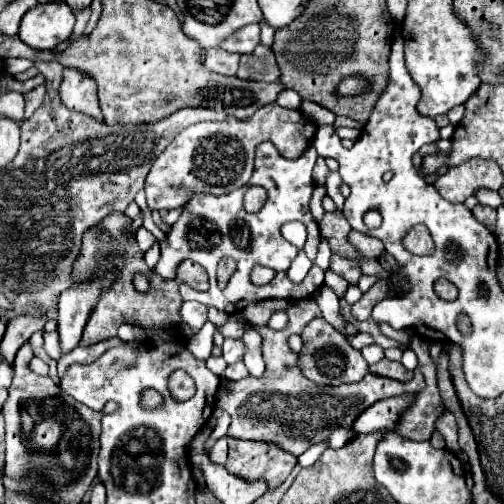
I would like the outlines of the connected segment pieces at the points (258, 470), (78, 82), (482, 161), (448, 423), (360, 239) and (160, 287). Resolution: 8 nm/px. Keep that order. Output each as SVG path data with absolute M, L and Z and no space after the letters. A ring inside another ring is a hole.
M228 436L228 472L236 476L258 480L268 480L270 490L278 488L296 466L296 456L272 446L272 444L258 444L236 440Z
M64 68L60 98L64 100L66 108L102 120L102 112L98 108L98 96L96 96L96 82L90 74L80 72L76 68Z
M470 158L436 180L436 190L450 202L464 202L468 196L474 196L480 188L500 190L502 188L502 170L494 160L488 158Z
M444 412L444 416L440 416L440 424L438 424L438 432L444 436L446 446L450 452L458 454L458 434L456 434L456 420L452 416L452 412Z
M352 230L352 232L348 234L348 240L350 240L350 244L356 246L356 250L358 250L362 256L366 256L366 258L378 258L378 256L382 256L382 252L384 252L384 246L382 246L380 240L374 238L374 236L368 236L368 234L354 232L354 230Z
M134 240L132 244L128 244L128 264L124 264L124 272L120 272L120 280L116 280L116 284L112 284L112 288L108 292L102 292L100 304L96 306L96 312L92 312L92 316L90 316L90 320L84 328L80 346L92 346L96 342L102 342L106 338L116 336L116 330L118 330L120 324L124 324L124 318L132 318L134 322L144 324L144 326L172 326L172 328L178 328L182 324L182 318L180 318L182 298L180 298L178 286L180 284L176 280L166 282L164 278L160 278L154 270L150 270L146 266L144 258L138 252L138 244ZM138 272L148 276L148 280L150 280L150 290L148 292L138 292L134 288L132 280L134 280L134 274L138 274Z

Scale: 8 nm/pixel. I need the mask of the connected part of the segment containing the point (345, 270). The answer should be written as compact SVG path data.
M332 256L332 270L334 270L338 276L346 278L350 284L358 284L358 280L360 280L360 276L362 276L358 262L354 262L354 260L344 260L344 258L340 258L340 256Z

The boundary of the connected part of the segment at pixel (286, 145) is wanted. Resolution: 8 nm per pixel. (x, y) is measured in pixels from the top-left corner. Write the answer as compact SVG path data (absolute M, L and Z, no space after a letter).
M268 104L254 116L238 120L228 116L222 122L198 122L182 130L170 146L156 158L146 178L146 202L150 210L180 208L192 192L204 194L228 194L240 186L246 186L252 174L254 150L260 142L272 142L286 158L296 158L312 144L314 126L304 120L298 110L286 110L282 106Z

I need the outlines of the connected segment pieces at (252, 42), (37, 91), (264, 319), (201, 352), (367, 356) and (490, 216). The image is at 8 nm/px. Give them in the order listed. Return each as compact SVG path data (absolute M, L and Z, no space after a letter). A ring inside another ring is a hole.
M248 24L228 36L220 48L226 52L236 52L236 54L248 54L260 44L260 26L258 24Z
M38 86L38 88L34 88L32 92L24 94L24 100L26 100L24 120L28 120L28 118L36 112L36 108L40 108L40 104L42 104L42 100L44 100L44 92L46 92L46 88L44 88L44 86Z
M268 299L250 304L242 310L244 318L254 326L267 325L270 317L277 311L286 311L289 301L284 299Z
M208 320L202 328L200 328L200 332L194 336L194 338L190 338L188 340L188 350L196 356L196 358L200 358L200 360L208 360L210 358L210 350L212 350L212 334L214 334L214 330L216 330L216 326Z
M374 344L374 346L366 346L366 348L362 348L360 352L362 352L362 356L364 356L364 360L366 360L368 364L380 362L380 360L384 358L384 350L382 350L378 344Z
M478 204L478 206L472 210L472 214L474 214L474 218L476 218L478 222L482 222L490 232L494 230L494 226L496 226L496 210Z

